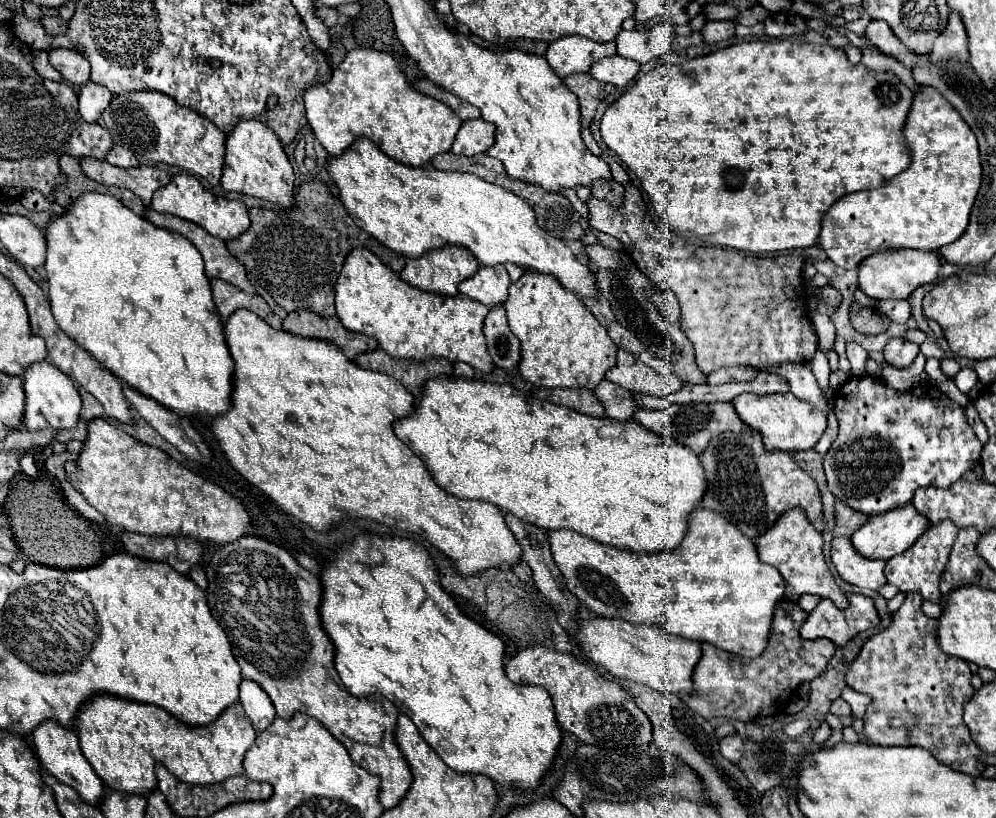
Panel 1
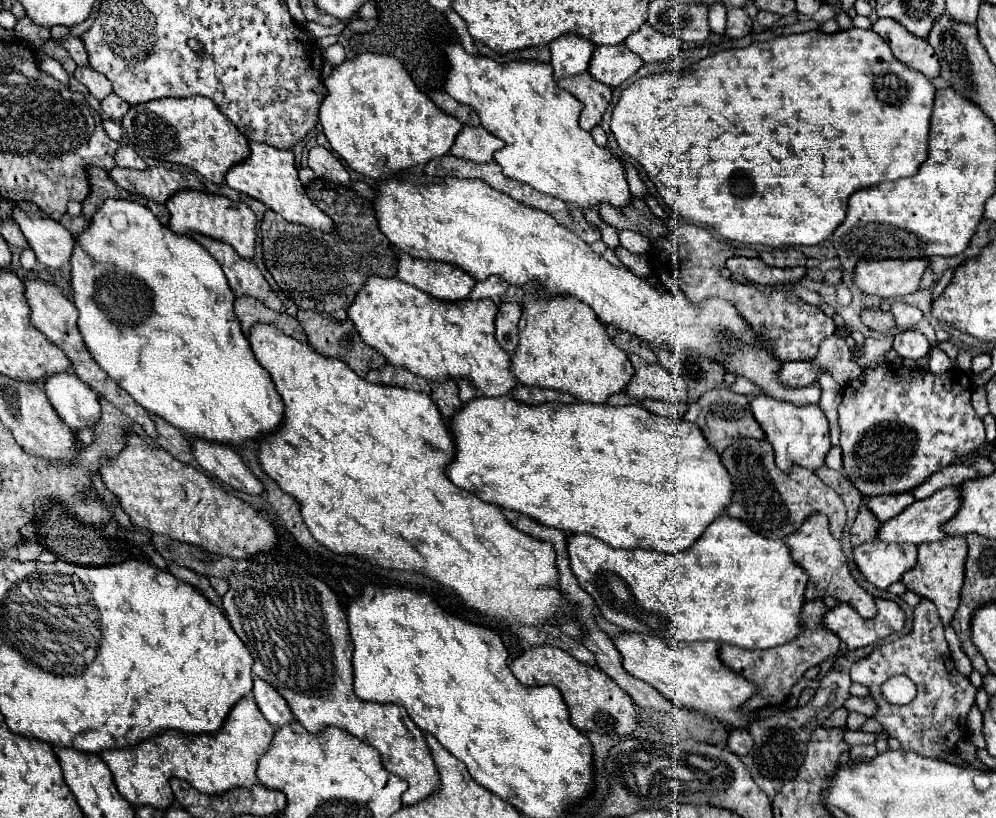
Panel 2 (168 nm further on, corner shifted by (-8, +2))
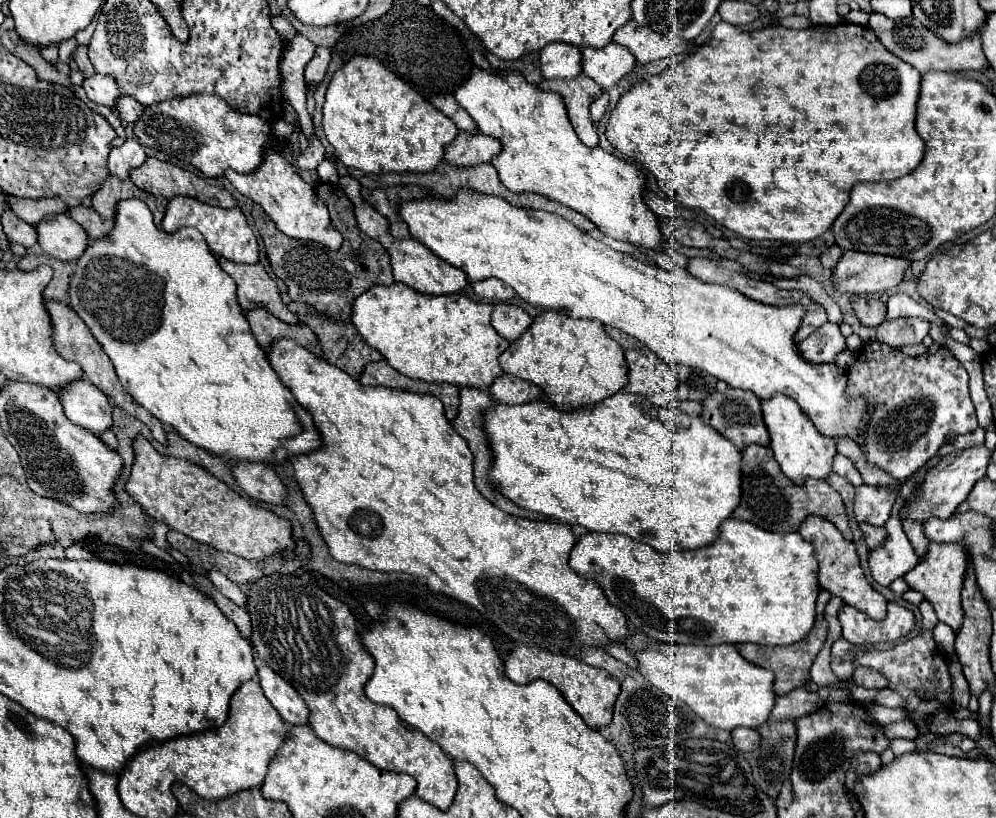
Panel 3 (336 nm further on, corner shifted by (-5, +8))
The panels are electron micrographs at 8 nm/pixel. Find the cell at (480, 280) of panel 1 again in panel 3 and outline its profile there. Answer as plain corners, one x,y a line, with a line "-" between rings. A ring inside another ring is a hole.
496,278
474,282
472,290
480,298
490,298
490,300
496,300
496,302
508,302
516,296
516,292
506,282
500,282

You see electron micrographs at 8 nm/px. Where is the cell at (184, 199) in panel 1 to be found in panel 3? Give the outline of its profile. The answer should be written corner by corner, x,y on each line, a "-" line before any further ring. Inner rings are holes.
174,196
168,202
166,208
166,216
162,220
162,228
166,232
176,232
184,226
192,226
196,228
204,240
208,242
210,250
214,256
222,256
234,262
242,262
242,264
254,264
258,262
258,244
256,244
256,236
248,226
248,220
244,216
244,212
240,210
240,206
234,208
220,208
220,206
210,206
204,204
196,198
190,196

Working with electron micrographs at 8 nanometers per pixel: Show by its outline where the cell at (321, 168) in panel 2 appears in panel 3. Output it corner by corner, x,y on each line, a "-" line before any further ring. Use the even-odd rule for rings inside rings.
297,34
286,42
284,62
280,62
280,70
284,74
284,96
298,112
300,130
308,140
314,138
312,118
306,112
306,80
304,80
305,65
314,55
316,46
305,36

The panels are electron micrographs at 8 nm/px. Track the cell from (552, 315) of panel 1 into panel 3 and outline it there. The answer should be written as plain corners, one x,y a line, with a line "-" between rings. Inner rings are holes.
564,310
540,312
530,328
498,360
506,374
540,386
546,400
552,400
560,410
600,402
620,392
628,382
624,350
604,332
604,326
596,320
570,318

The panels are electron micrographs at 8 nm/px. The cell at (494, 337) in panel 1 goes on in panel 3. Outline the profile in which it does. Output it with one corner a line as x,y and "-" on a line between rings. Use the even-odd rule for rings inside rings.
508,302
494,304
492,326
502,338
516,340
530,324
532,324
532,318
528,316
528,312
524,308
516,306
516,304
508,304

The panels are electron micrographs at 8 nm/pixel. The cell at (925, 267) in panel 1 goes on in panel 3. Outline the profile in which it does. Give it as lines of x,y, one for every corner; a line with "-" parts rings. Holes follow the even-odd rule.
848,250
832,270
832,280
838,292
848,294
874,294
888,292
904,278
910,262
906,258
864,254

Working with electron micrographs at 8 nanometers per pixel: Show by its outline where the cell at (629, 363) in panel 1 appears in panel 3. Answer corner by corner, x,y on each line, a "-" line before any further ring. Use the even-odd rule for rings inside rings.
626,350
628,362
628,384
624,392
640,394
650,400
654,406
666,406
676,400
678,378
670,364
660,362
660,358
648,350

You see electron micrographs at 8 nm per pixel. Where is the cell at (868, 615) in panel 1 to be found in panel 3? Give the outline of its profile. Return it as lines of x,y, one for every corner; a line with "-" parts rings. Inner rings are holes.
888,602
888,614
884,620
872,620
864,612
844,604
838,612
838,620
842,624
842,636
850,644
874,644
888,642
900,636
906,636
914,628
914,614
898,606
896,602

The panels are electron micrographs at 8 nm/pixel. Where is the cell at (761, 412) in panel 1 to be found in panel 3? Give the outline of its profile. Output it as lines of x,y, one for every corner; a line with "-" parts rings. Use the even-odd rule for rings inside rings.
776,394
768,400
762,400
762,418
770,434
770,448
774,452
774,458
792,482
800,484
806,478
826,478
826,474
832,470
836,442
820,434
814,422
800,410
800,406
792,398

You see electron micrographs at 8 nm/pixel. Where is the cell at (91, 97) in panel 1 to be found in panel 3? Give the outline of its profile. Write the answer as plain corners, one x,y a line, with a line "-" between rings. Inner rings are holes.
120,96
118,100
116,100
116,112
118,112
118,116
122,118
122,120
126,120
126,122
136,122
136,118
140,116
140,110
142,110
142,104
138,104
134,98
130,98
130,96

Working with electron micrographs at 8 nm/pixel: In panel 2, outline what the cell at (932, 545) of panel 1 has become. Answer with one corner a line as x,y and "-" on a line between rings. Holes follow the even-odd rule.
949,536
939,542
919,544
919,558
917,566
903,574
903,582
907,590
931,600
937,606
939,618
943,626
949,626
953,614
959,606
959,592
963,586
963,572
965,572
965,558
967,558
967,542
965,536

